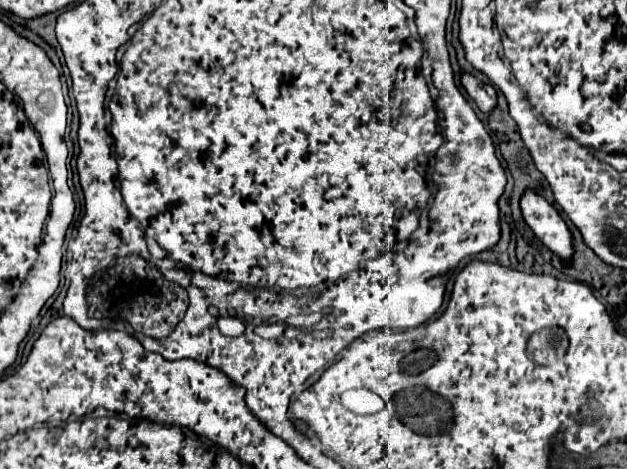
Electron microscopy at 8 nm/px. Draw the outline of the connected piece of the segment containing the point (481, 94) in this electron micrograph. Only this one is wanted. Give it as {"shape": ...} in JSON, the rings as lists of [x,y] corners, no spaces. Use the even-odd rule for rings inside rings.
{"shape":[[[461,73],[461,85],[465,87],[465,91],[469,93],[469,97],[477,103],[477,107],[483,113],[489,113],[497,105],[497,93],[495,93],[493,85],[477,79],[471,73]]]}

